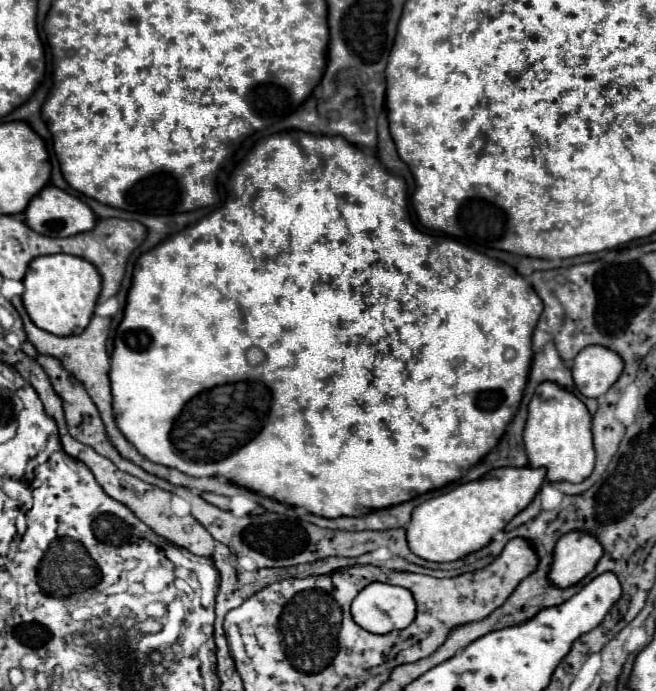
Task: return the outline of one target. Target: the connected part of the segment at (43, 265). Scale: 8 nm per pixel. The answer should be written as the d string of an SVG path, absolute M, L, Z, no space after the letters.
M45 255L29 263L29 269L23 277L25 293L21 295L23 307L31 321L53 335L79 335L93 317L93 309L101 291L101 277L97 269L75 255Z

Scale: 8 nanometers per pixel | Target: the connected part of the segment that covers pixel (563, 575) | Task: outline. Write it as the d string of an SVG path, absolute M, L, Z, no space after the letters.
M569 531L557 541L549 579L559 587L575 585L595 569L603 553L603 545L595 535L585 531Z

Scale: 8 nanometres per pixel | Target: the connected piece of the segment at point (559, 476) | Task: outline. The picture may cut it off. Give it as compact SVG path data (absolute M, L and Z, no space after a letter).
M545 381L537 387L528 405L527 425L523 431L525 451L531 467L545 467L549 481L581 483L587 479L595 465L591 413L585 403L569 389Z

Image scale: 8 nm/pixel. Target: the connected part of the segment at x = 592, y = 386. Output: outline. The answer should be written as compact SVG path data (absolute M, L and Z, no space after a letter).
M585 347L573 361L575 387L585 397L601 397L623 373L623 359L609 347Z

